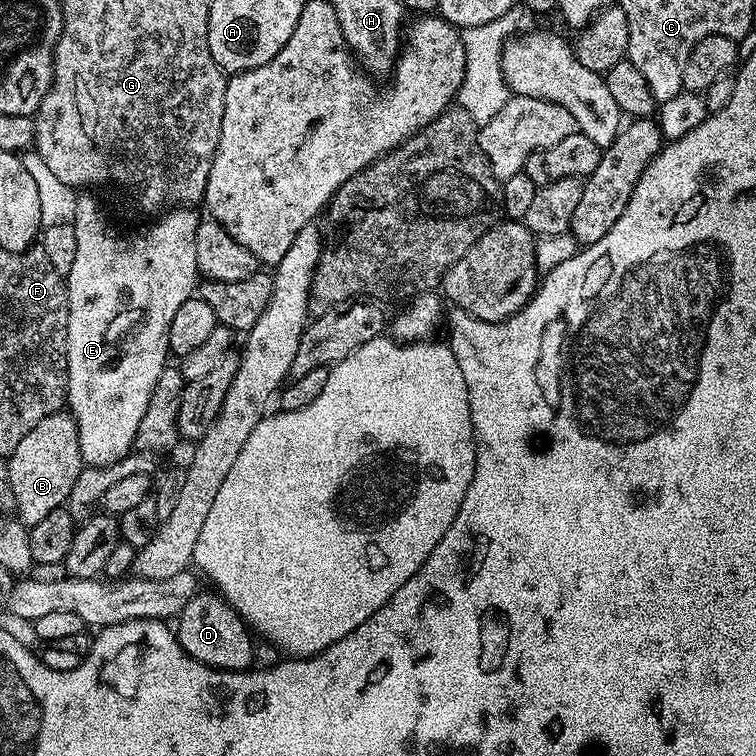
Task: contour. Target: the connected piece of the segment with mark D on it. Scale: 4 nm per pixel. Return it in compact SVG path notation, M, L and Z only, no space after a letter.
M197 591L178 615L180 628L177 627L175 633L180 639L180 645L184 647L186 654L211 668L220 668L223 672L251 669L253 633L235 608L223 596L212 592Z

